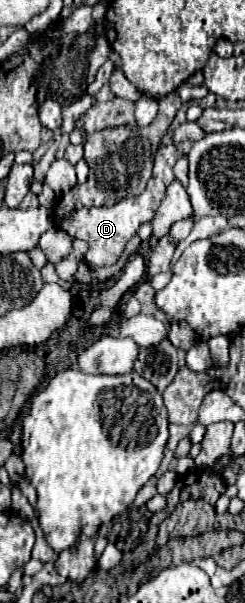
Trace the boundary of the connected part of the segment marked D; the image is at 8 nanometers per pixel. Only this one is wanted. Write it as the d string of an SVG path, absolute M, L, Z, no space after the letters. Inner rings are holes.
M161 146L155 154L155 162L153 162L153 176L151 180L147 182L147 188L135 196L135 198L125 198L121 202L117 202L115 206L107 208L107 206L101 206L101 208L79 208L71 214L67 214L65 219L58 221L58 226L69 236L73 238L83 238L89 242L89 252L87 252L87 262L91 266L111 266L117 262L119 254L125 250L125 244L127 240L137 232L137 228L143 224L143 222L151 222L155 212L157 212L157 206L159 202L163 200L165 196L165 188L173 182L173 164L177 162L179 158L179 152L175 150L175 146Z

